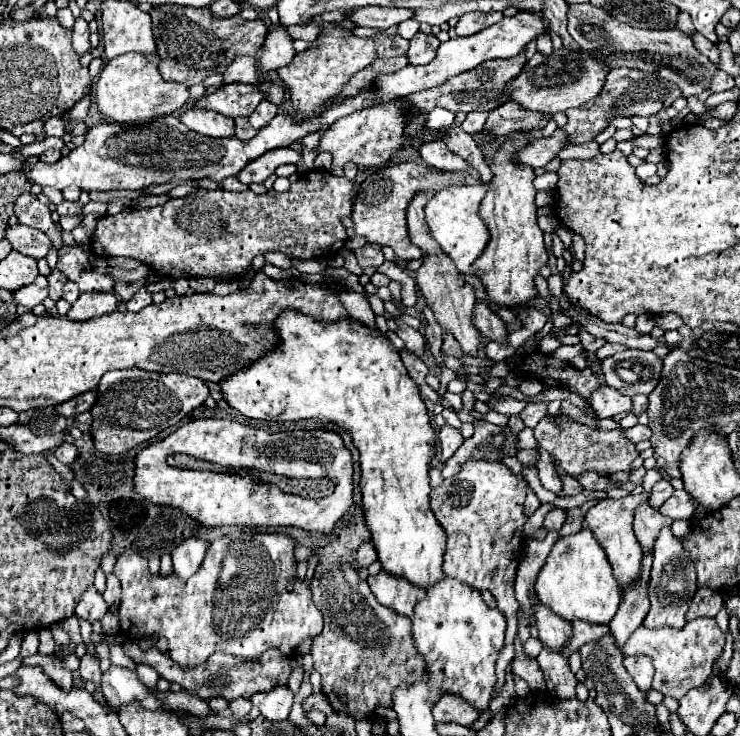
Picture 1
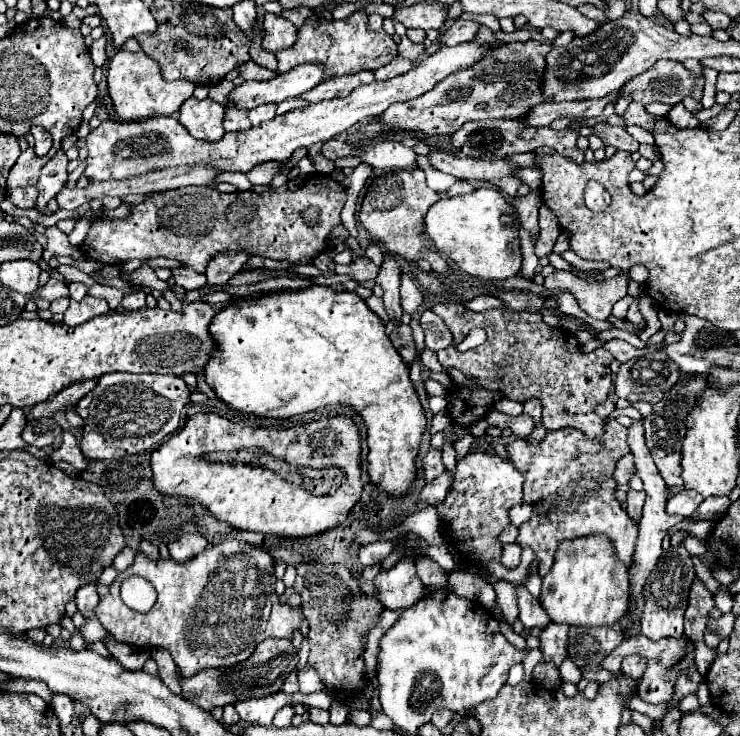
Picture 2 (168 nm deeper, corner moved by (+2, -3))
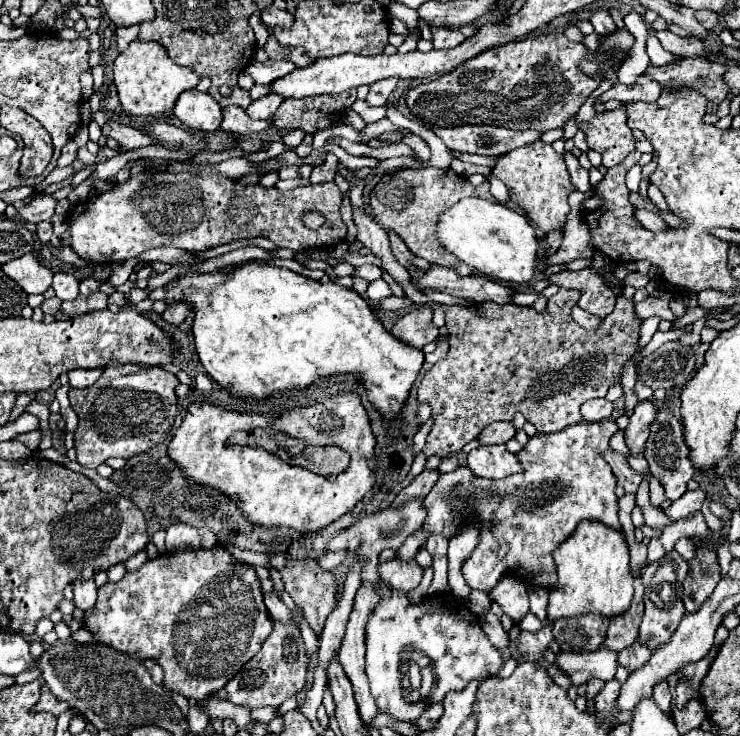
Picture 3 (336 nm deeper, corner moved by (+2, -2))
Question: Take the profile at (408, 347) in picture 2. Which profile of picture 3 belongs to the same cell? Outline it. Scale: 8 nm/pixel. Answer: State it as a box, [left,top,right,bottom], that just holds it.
[392,307,440,349]

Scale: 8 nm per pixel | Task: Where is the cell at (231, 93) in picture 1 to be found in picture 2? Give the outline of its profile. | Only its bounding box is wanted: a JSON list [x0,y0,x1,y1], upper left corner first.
[228,64,322,110]

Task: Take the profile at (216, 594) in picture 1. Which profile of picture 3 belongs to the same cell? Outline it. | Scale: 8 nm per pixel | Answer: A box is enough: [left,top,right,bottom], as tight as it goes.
[82,547,272,701]

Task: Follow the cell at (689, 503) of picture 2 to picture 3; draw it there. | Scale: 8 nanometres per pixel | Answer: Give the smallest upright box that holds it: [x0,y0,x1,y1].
[664,489,706,521]

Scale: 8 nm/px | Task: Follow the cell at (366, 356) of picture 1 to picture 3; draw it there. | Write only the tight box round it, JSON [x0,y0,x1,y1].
[164,261,424,425]

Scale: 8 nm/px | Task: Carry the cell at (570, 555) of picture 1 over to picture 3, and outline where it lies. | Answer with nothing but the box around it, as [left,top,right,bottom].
[550,521,634,621]

